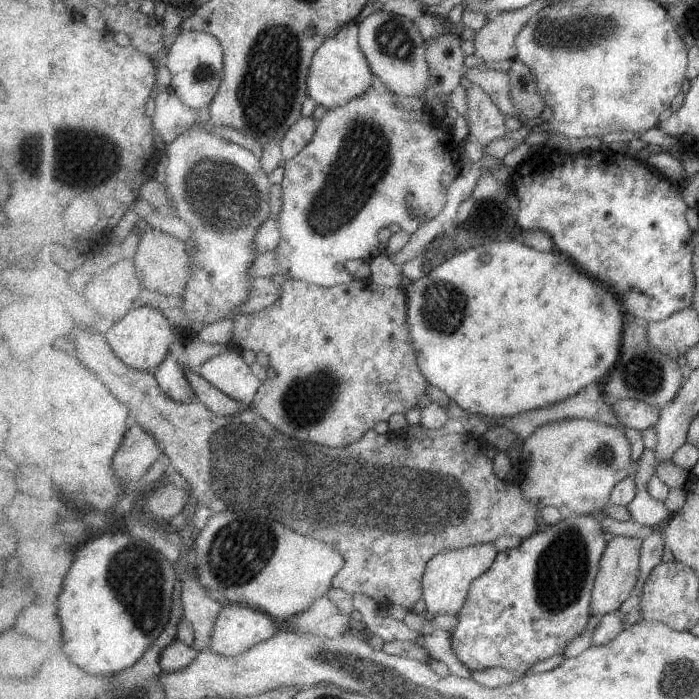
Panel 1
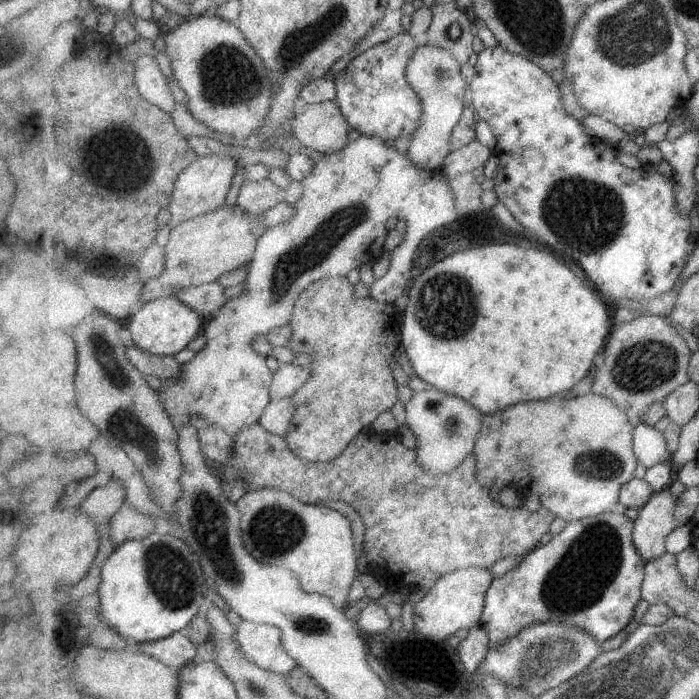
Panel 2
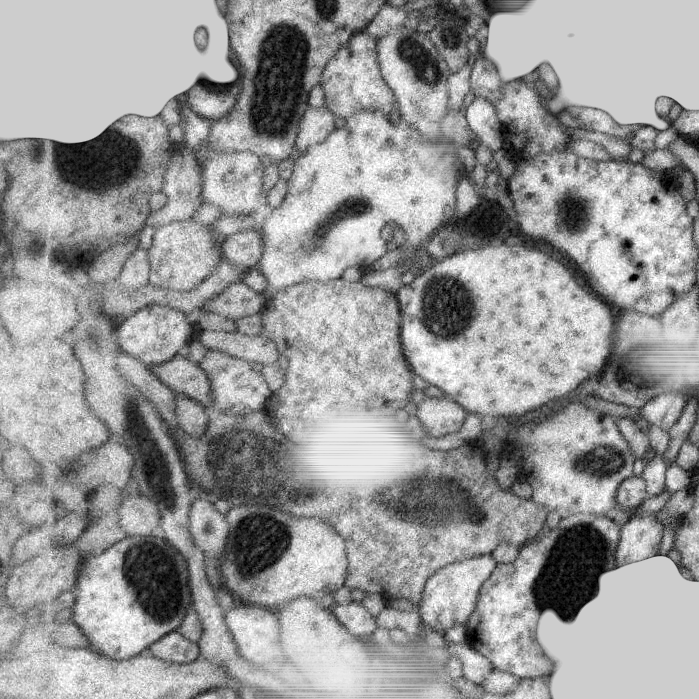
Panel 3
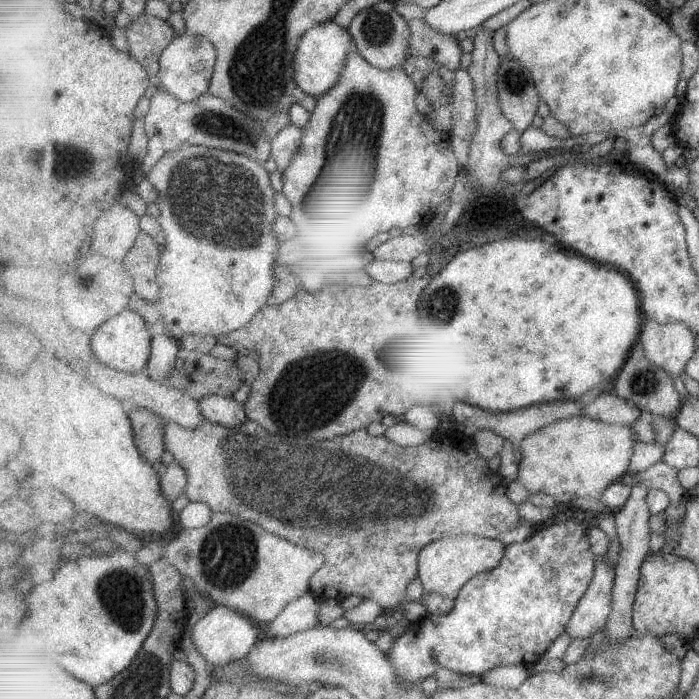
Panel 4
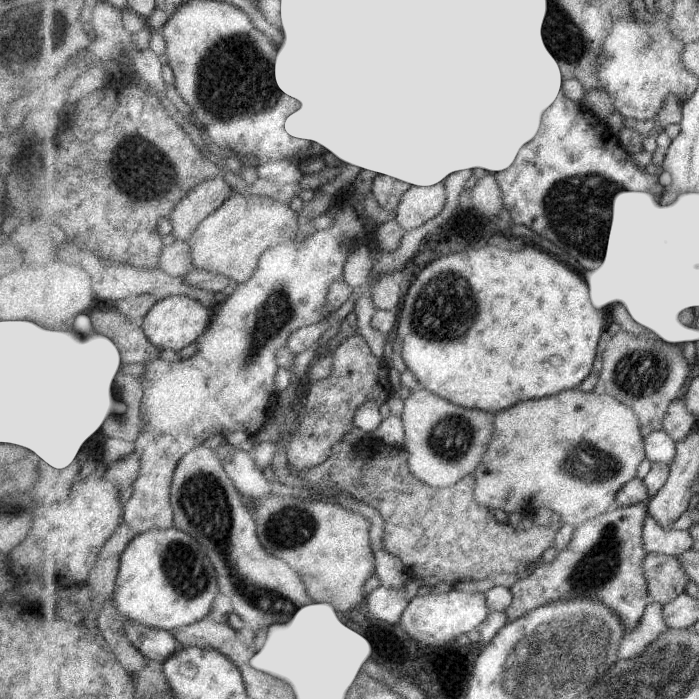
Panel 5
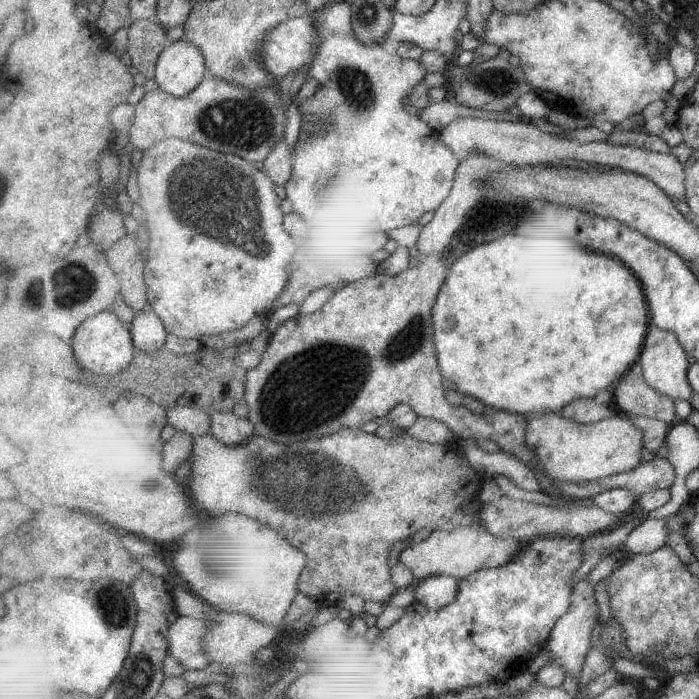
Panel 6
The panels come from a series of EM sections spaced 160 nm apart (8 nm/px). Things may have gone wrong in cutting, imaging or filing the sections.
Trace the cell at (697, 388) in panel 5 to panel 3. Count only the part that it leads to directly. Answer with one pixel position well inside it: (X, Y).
(665, 411)

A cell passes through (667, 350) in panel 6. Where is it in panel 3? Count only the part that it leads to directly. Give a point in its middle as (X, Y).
(683, 321)

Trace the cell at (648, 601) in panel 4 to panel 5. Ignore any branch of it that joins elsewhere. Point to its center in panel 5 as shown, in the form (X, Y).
(667, 576)

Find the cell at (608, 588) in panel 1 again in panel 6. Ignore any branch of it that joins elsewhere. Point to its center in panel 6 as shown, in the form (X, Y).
(570, 643)

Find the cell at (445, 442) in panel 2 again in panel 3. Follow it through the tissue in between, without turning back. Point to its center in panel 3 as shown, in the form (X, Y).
(441, 416)

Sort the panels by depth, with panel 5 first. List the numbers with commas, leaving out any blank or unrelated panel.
5, 2, 3, 1, 4, 6

